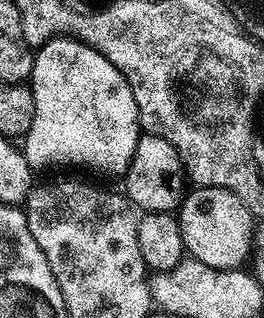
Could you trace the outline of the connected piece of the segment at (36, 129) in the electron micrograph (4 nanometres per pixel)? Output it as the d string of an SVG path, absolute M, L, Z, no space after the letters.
M52 36L44 44L32 59L34 124L22 139L25 160L33 168L89 166L104 174L127 174L142 133L130 84L106 56L86 42Z

